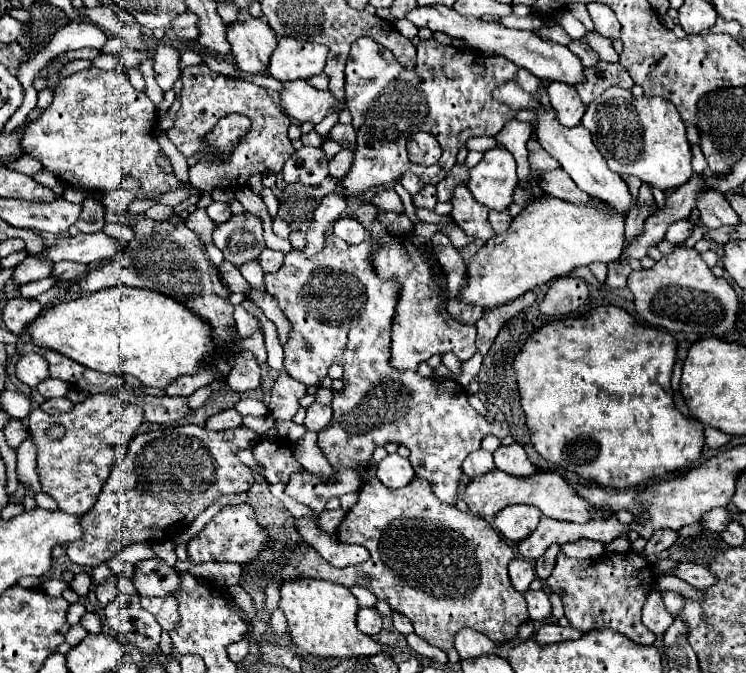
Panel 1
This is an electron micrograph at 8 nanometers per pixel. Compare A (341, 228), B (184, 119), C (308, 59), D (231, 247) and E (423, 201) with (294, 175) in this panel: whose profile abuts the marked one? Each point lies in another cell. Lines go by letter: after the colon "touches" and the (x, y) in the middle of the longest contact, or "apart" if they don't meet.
A: apart
B: touches (286, 160)
C: apart
D: apart
E: apart

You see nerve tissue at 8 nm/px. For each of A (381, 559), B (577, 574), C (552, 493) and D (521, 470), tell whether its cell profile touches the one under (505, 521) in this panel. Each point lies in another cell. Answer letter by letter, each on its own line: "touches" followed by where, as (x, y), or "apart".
A: touches (500, 534)
B: apart
C: touches (518, 504)
D: apart

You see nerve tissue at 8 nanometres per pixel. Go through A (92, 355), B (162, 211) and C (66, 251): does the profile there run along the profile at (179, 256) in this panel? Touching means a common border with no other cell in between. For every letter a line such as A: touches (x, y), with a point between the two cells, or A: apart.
A: touches (164, 295)
B: touches (153, 219)
C: touches (117, 253)

